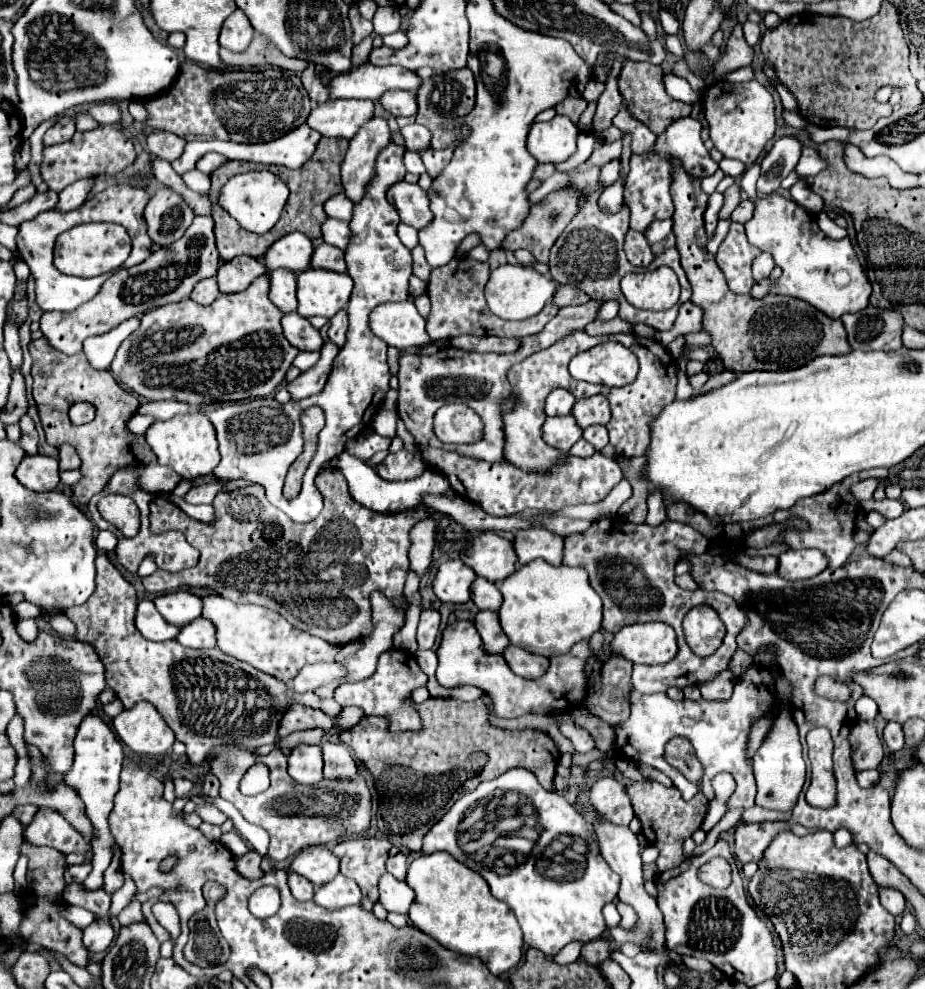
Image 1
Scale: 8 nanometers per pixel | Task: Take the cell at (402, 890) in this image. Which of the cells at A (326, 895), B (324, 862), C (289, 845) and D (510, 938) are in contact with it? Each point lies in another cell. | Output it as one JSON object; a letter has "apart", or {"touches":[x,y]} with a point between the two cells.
{"A":"apart","B":"apart","C":"apart","D":{"touches":[413,898]}}

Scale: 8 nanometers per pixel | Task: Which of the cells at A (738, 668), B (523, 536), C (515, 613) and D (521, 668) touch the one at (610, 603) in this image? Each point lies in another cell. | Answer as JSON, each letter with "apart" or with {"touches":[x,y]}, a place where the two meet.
{"A":{"touches":[731,658]},"B":{"touches":[562,552]},"C":{"touches":[591,587]},"D":"apart"}

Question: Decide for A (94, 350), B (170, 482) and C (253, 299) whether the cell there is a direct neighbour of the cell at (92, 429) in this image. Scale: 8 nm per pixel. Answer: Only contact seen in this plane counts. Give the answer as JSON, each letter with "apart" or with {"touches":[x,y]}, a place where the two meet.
{"A":{"touches":[91,364]},"B":{"touches":[146,464]},"C":{"touches":[123,385]}}

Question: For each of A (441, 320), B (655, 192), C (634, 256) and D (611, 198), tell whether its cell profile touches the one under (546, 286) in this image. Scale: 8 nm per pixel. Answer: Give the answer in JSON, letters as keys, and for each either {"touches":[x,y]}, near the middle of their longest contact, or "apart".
{"A":{"touches":[502,317]},"B":"apart","C":"apart","D":"apart"}

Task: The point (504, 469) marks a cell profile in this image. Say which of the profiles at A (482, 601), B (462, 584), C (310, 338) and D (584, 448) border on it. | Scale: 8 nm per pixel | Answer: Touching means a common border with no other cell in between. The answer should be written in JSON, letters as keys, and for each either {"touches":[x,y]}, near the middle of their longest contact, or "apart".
{"A":"apart","B":"apart","C":"apart","D":{"touches":[581,456]}}

